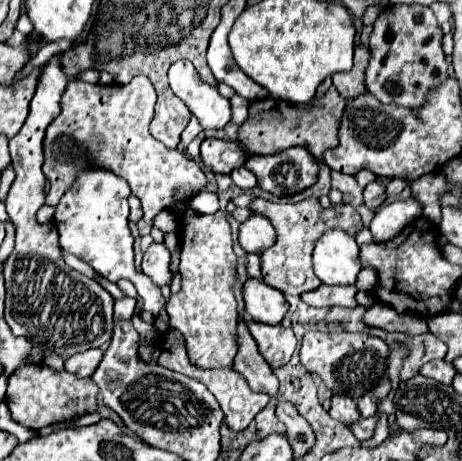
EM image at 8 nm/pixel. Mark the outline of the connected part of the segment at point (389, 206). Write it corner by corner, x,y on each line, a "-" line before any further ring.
411,195
409,199
395,199
381,205
369,225
373,241
383,243
399,235
409,223
421,217
421,203

